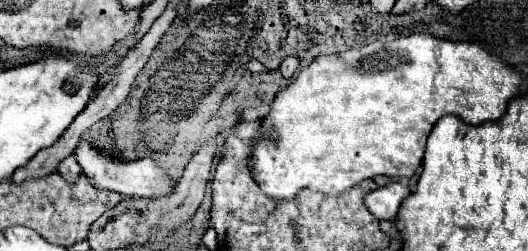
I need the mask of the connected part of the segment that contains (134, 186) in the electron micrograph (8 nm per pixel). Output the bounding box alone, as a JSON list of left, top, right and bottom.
[73,140,175,200]

